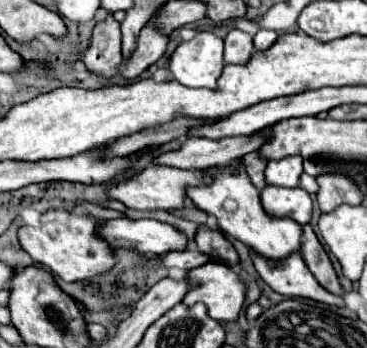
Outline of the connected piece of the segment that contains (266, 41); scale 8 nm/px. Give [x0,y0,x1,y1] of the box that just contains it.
[255,29,277,51]

